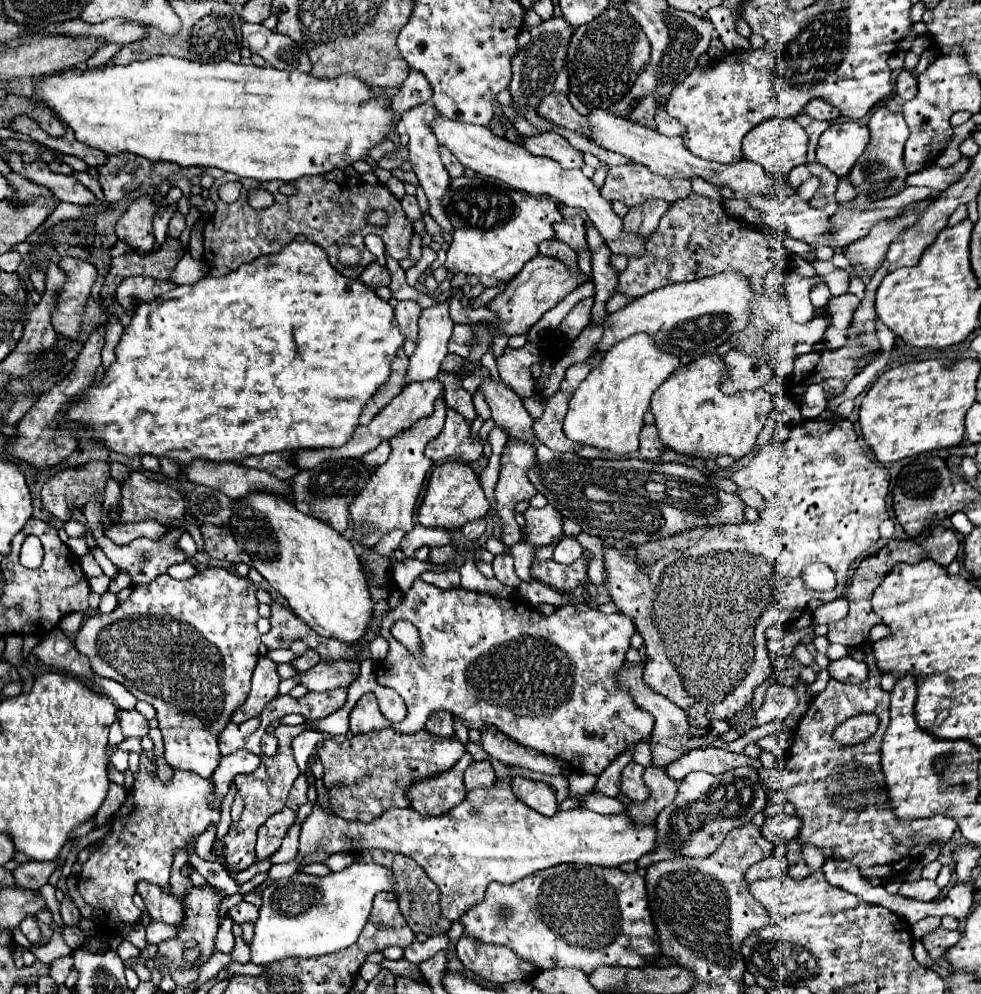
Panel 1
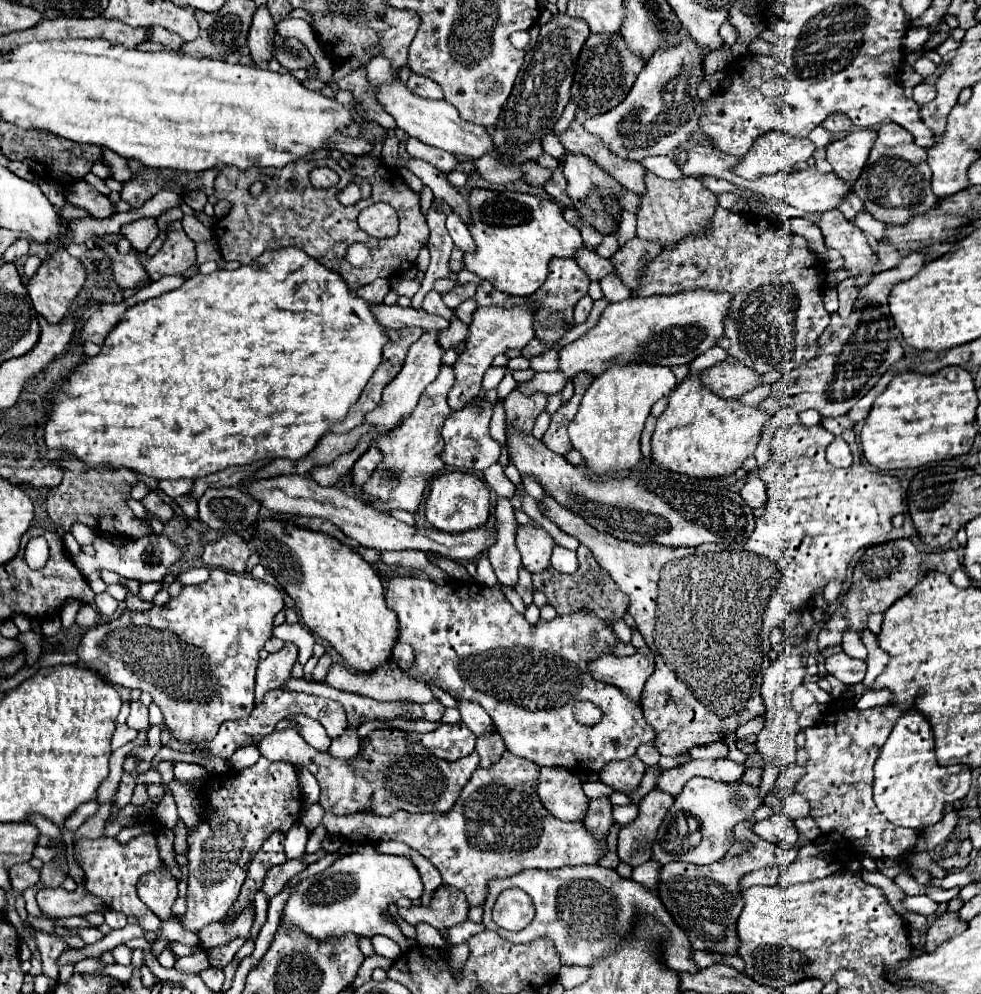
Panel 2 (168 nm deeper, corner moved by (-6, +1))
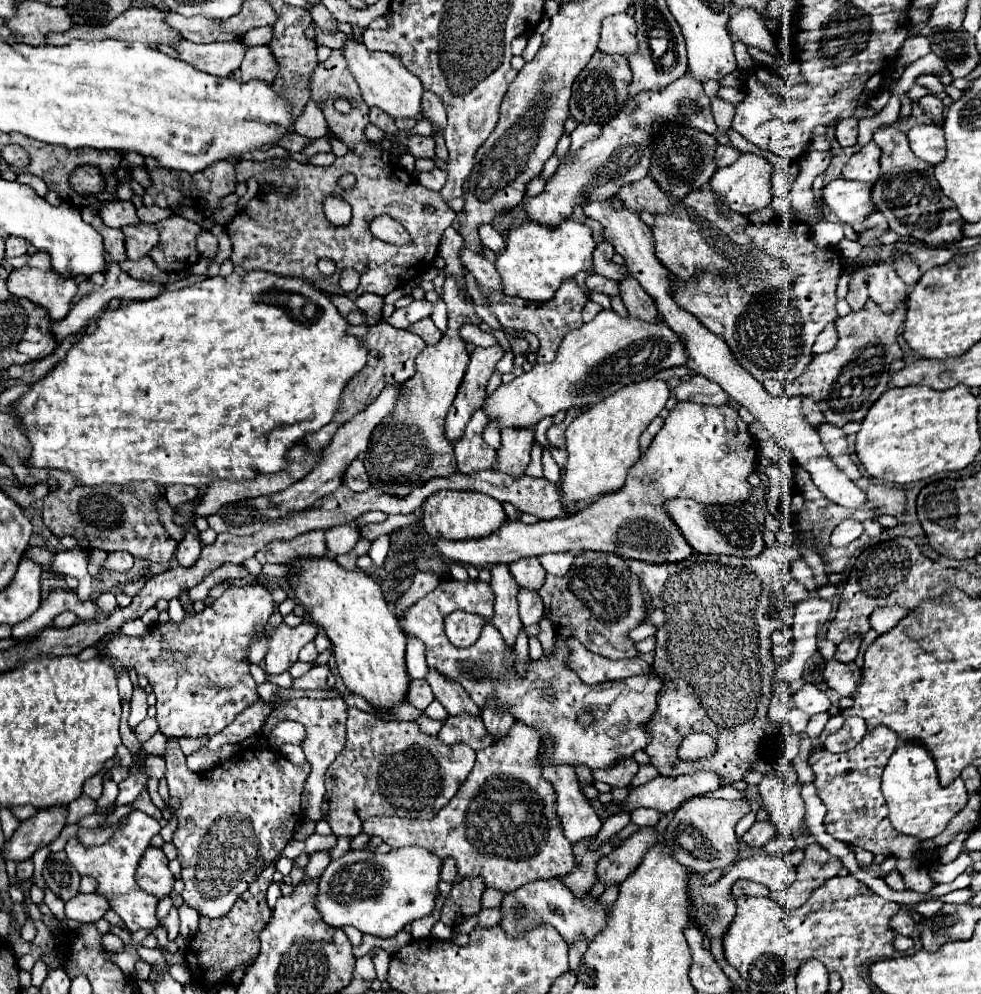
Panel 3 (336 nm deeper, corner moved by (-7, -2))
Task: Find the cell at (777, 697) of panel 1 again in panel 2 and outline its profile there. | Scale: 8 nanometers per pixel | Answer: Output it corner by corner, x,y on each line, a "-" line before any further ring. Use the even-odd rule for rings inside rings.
803,684
799,688
795,688
795,692
793,692
793,708
795,708
795,712
799,714
811,704
815,704
815,696

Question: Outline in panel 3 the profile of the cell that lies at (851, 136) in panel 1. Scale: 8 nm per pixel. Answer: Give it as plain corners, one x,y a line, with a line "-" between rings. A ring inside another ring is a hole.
874,141
854,153
842,169
842,177
852,181
868,181
874,183
880,177
880,149

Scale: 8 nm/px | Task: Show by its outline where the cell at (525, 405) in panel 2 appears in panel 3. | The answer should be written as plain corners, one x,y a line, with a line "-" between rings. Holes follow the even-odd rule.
504,427
500,431
502,445
498,449
498,465
496,469
518,477
524,473
530,463
530,449
534,445
534,429
514,429

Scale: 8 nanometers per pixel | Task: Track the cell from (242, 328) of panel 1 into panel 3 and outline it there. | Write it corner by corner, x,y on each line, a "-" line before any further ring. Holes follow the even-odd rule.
254,269
250,271
246,277
240,277
236,273
228,275
228,277
208,277
204,281
198,281
190,287
184,287
184,289
178,289
178,291
172,291
172,293
162,293
154,299
148,299
148,301
138,301
138,303
128,303
128,305
122,305
114,311
106,311
100,319
98,319
98,327
92,335
82,335
74,345
72,349
66,353
64,361
58,363
44,379
40,379
38,383
34,383
30,387
30,391
26,395
22,395
18,401
16,401
16,409
20,413
20,419
24,423
24,429
26,429
26,437
30,439
32,443
32,457
28,459
30,465
34,467
52,467
52,469
66,469
70,473
74,473
76,481
80,481
82,485
102,485
102,483
112,483
112,485
124,485
124,483
130,483
130,481
156,481
158,485
172,485
172,483
180,483
180,485
194,485
194,487
200,487
200,485
210,485
214,479
250,479
254,477
256,473
276,473
278,469
286,469
286,465
290,465
290,461
286,459
286,453
292,449
292,445
296,445
300,439
304,439
308,433
314,433
318,429
322,429
324,425
328,425
334,415
338,413
340,409
340,397
344,393
344,387
348,385
348,381
360,371
364,369
366,365
366,357
368,357
368,351
366,351
366,341
360,341
358,337
350,335
348,333
348,321
338,313
336,305
330,301
330,295
328,293
322,293
316,285
310,285
310,281
302,281
302,277
282,277
282,275
276,275
276,273
266,273
266,271
260,271
260,269
-
278,305
302,305
302,321
296,321
284,307
278,307

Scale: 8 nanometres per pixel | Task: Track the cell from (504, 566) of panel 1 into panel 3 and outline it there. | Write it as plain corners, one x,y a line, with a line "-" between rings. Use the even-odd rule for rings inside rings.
520,589
518,603
520,603
520,619
522,619
524,627
528,627
532,623
538,623
540,617
544,615
544,605
542,605
542,599
540,599
538,591

